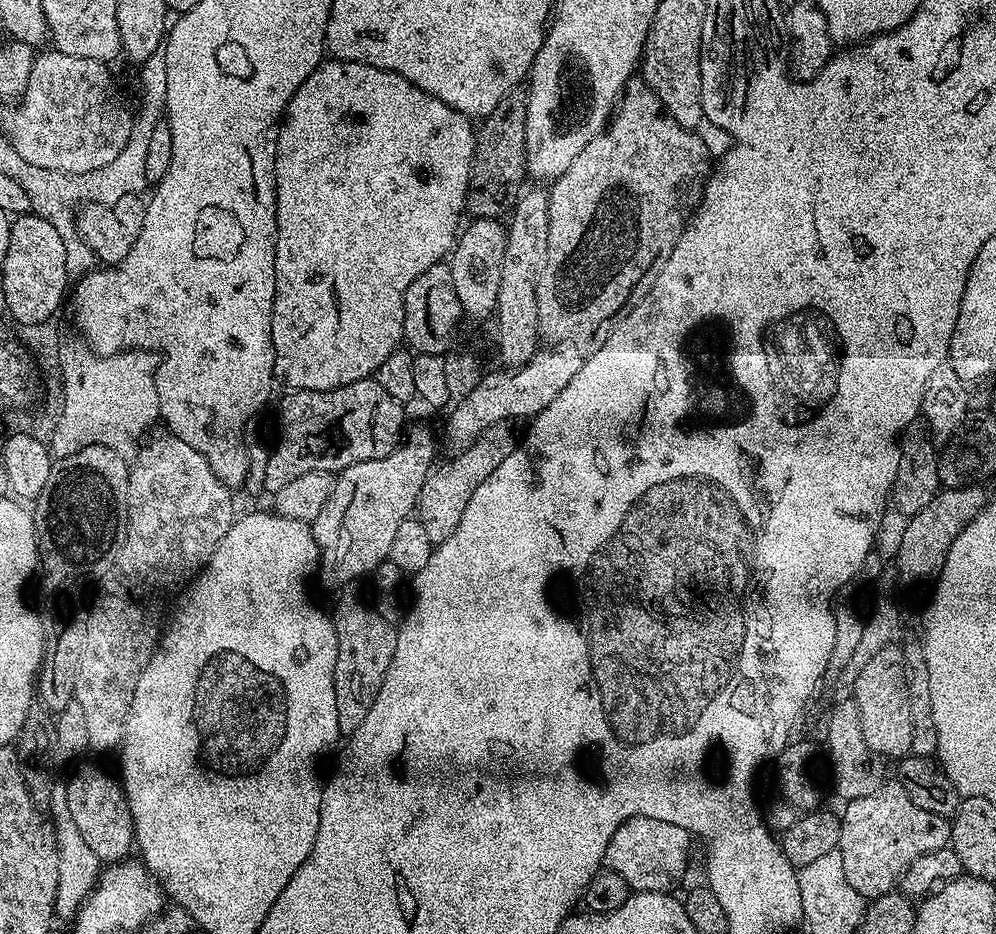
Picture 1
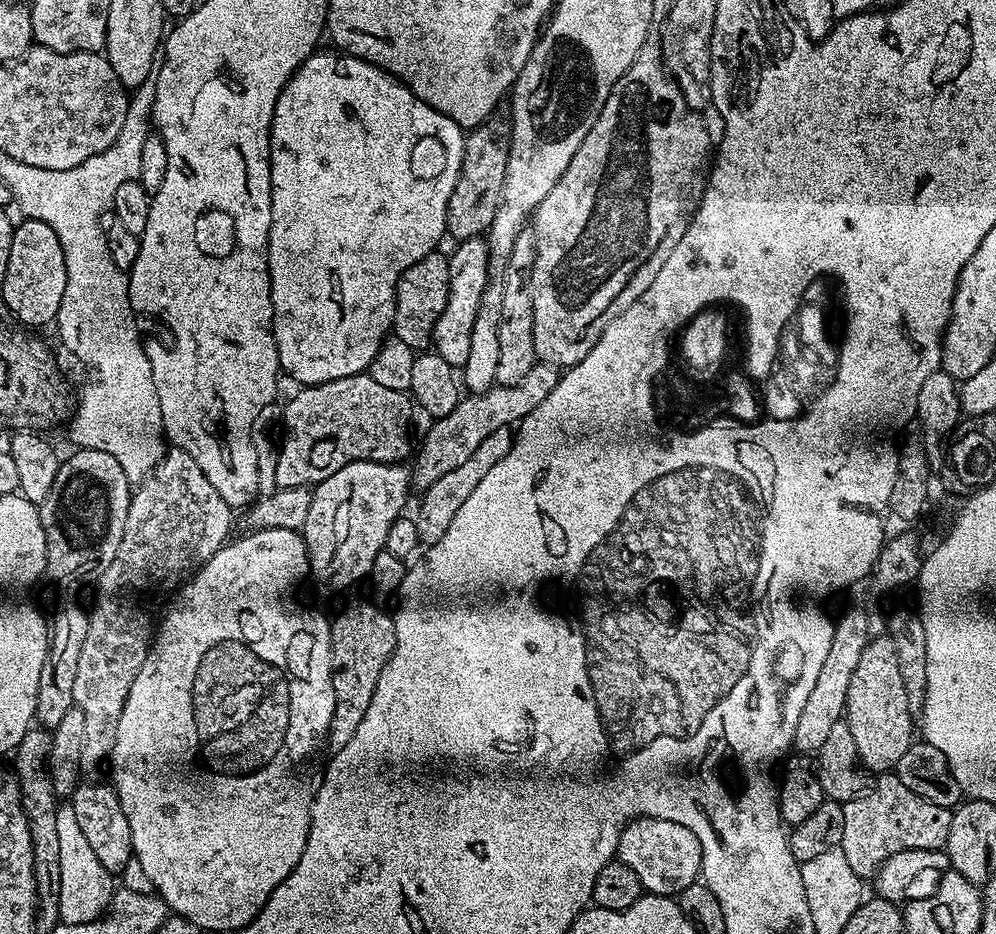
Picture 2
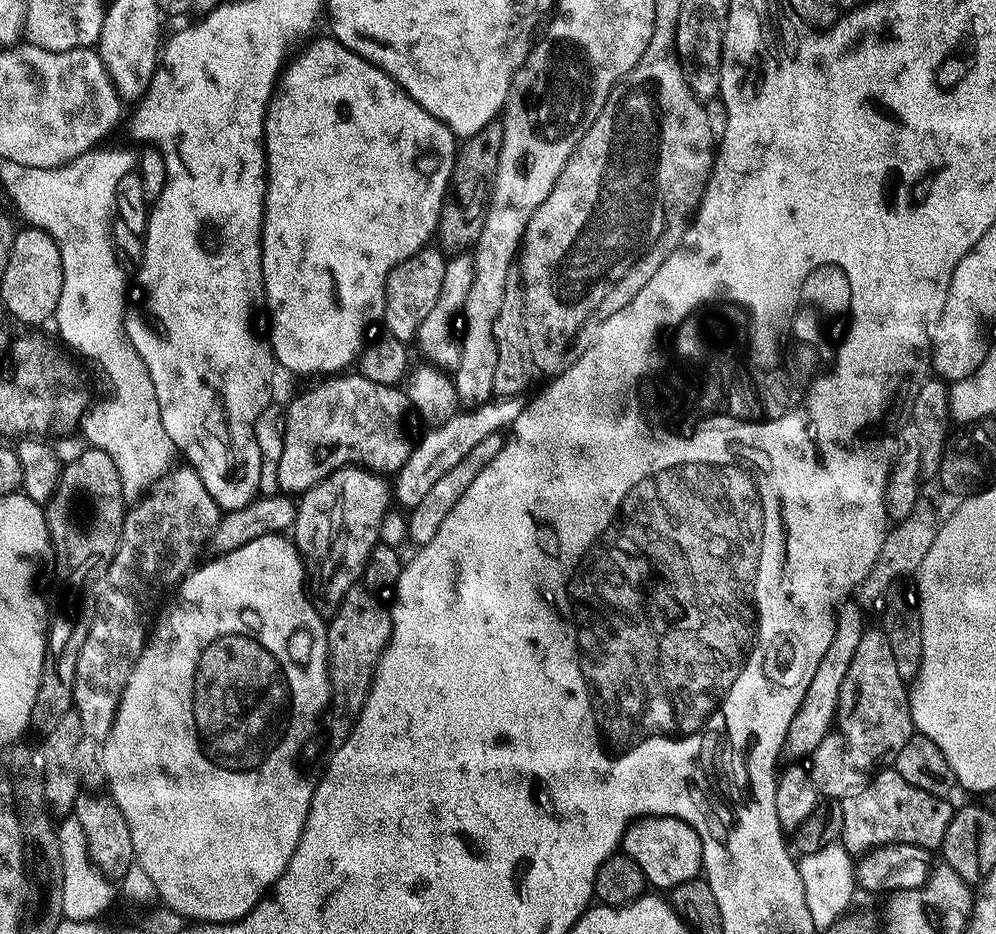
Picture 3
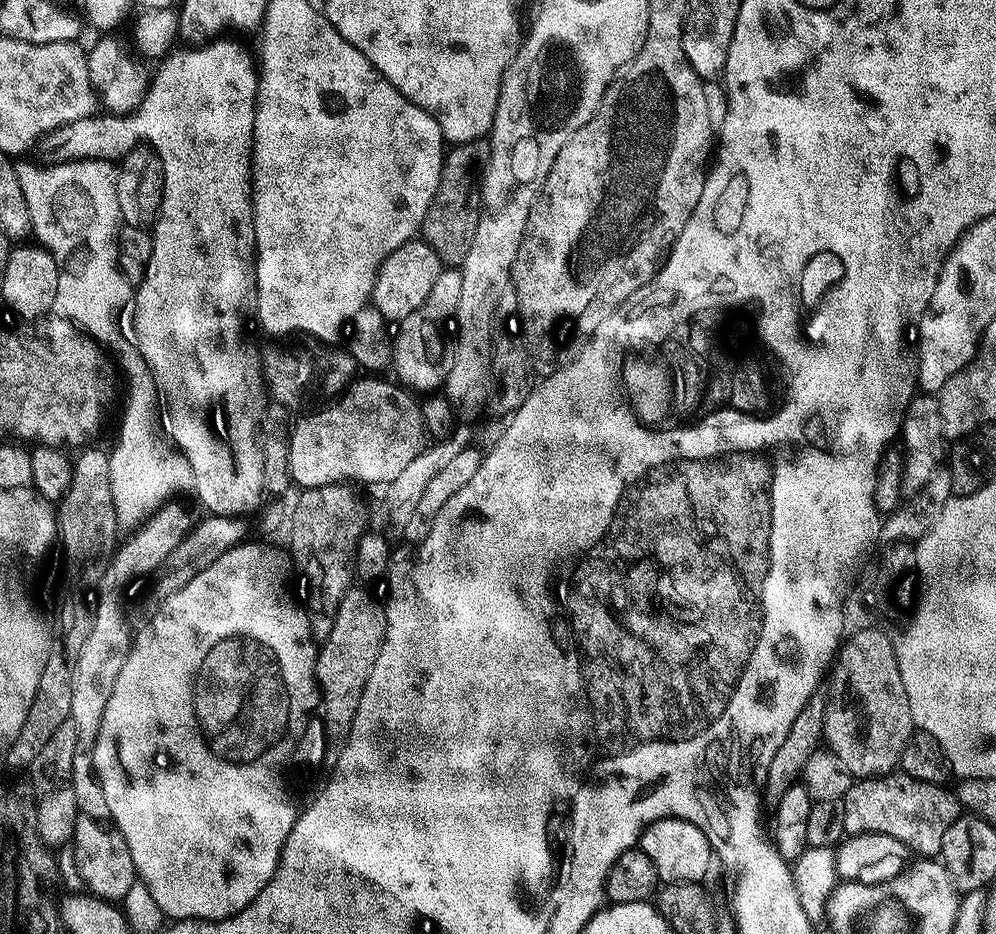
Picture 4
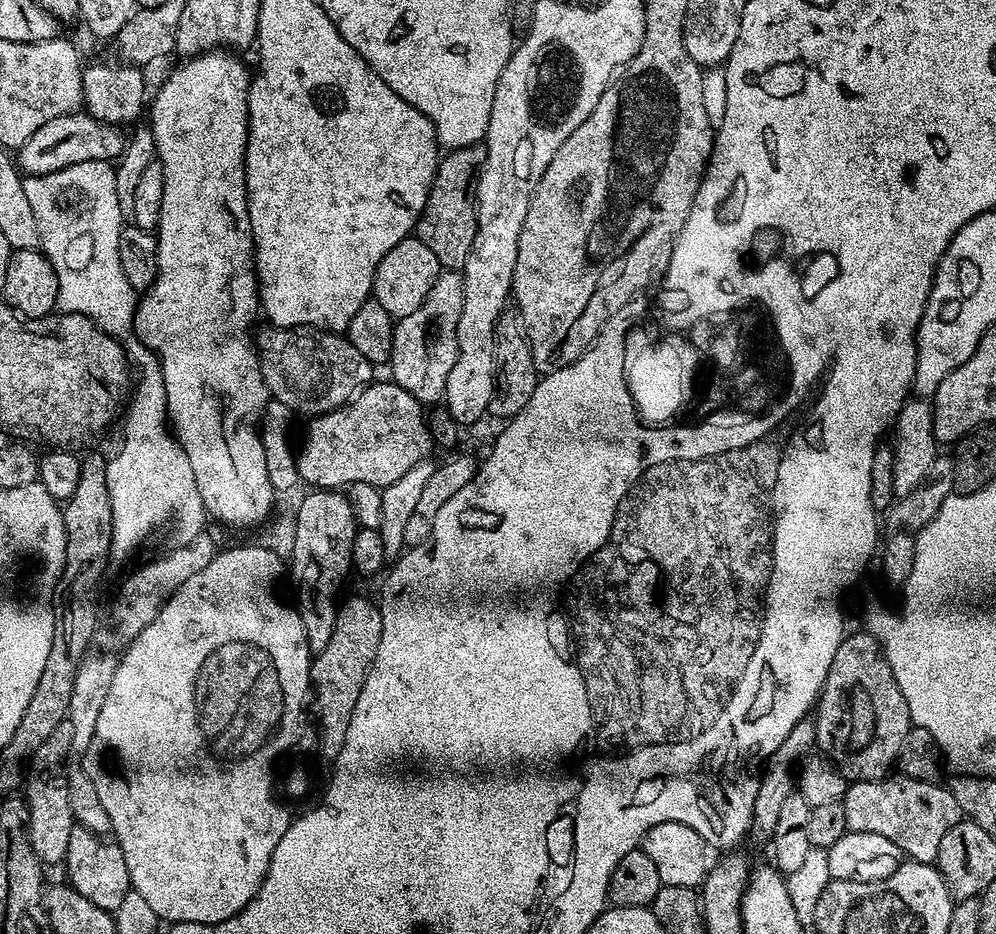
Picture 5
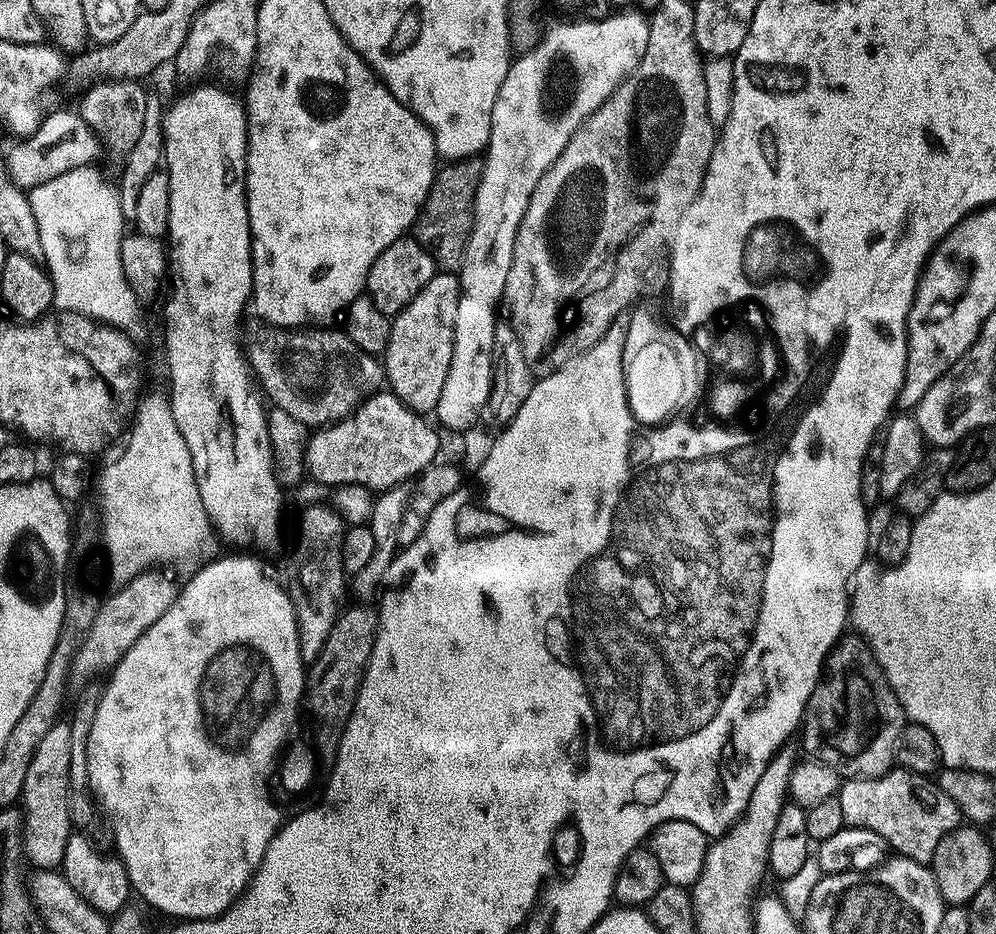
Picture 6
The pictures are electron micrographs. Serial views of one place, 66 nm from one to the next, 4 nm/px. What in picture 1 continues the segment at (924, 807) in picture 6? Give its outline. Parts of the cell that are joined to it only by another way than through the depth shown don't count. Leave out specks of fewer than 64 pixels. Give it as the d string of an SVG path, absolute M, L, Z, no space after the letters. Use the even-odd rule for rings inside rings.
M881 783L874 794L854 798L843 805L840 817L840 846L846 882L858 890L865 901L885 896L899 885L904 871L924 854L942 850L952 843L952 822L947 816L922 810L898 783Z

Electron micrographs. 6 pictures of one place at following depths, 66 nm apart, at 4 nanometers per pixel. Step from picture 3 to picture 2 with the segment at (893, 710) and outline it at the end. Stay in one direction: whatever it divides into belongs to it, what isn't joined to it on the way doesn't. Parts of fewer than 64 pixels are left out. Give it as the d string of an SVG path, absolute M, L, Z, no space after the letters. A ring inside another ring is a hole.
M888 635L871 637L862 650L862 656L858 658L858 666L854 669L854 676L850 678L850 688L846 690L843 719L850 726L859 763L872 774L891 773L898 758L902 758L902 754L906 754L906 750L914 743L912 708L908 705L908 688L904 685L904 672L900 669L900 656L896 652L899 652L898 646L890 642Z

